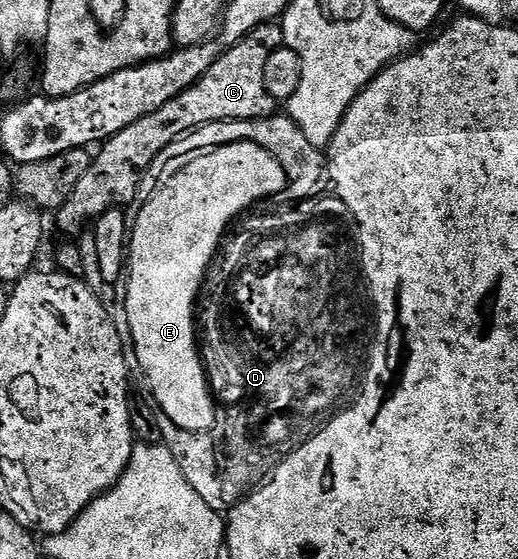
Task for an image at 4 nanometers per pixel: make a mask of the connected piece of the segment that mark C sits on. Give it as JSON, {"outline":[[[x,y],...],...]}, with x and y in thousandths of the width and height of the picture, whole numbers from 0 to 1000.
{"outline":[[[542,45],[494,48],[471,72],[436,88],[376,154],[347,165],[340,179],[324,179],[317,193],[301,193],[301,200],[278,208],[278,215],[247,222],[239,236],[224,236],[224,243],[195,256],[191,268],[197,270],[176,281],[170,308],[162,308],[154,329],[139,336],[127,363],[108,377],[114,408],[127,422],[151,422],[164,397],[180,399],[189,385],[210,376],[249,370],[249,361],[264,356],[274,318],[284,301],[297,295],[301,279],[309,279],[324,258],[376,229],[411,218],[519,211],[531,202],[533,181],[510,154],[510,120],[517,100],[546,82]]]}

